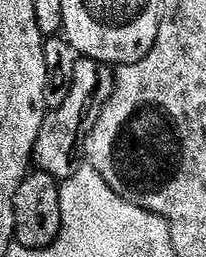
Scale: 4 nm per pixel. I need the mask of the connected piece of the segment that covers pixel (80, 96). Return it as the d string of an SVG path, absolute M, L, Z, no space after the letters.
M78 58L73 84L67 93L67 98L63 101L63 105L52 108L46 114L43 125L39 129L39 137L33 146L32 158L36 170L45 171L58 181L64 181L77 172L79 160L83 155L85 139L95 125L101 108L113 92L114 78L115 71L112 66L94 59Z

